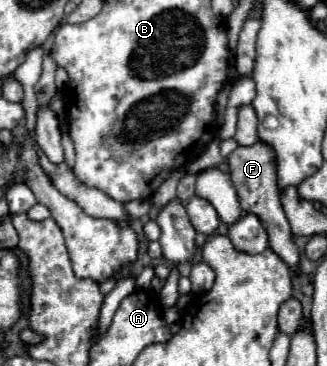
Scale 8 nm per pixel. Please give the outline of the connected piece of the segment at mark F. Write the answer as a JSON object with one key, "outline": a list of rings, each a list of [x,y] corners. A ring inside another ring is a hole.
{"outline":[[[260,141],[252,147],[238,147],[228,157],[228,163],[230,163],[230,171],[232,171],[230,179],[234,181],[242,209],[260,217],[260,221],[262,221],[262,225],[264,225],[264,229],[268,231],[268,237],[270,237],[270,249],[288,265],[288,269],[294,275],[300,275],[300,253],[294,245],[288,219],[286,219],[282,205],[280,205],[280,193],[278,193],[278,185],[276,185],[276,169],[274,169],[272,149],[264,143],[260,143]]]}

